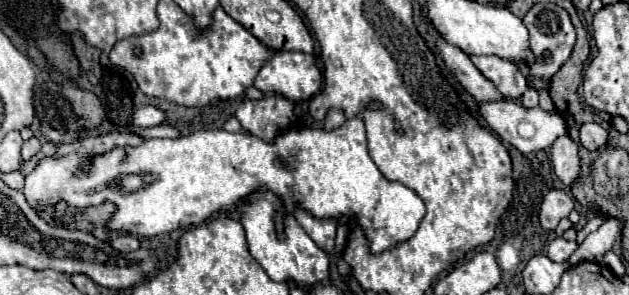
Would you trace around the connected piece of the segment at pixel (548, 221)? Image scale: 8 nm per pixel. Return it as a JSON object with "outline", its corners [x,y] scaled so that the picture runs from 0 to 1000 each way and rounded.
{"outline":[[[878,637],[859,698],[859,759],[865,780],[881,780],[893,739],[900,739],[913,705],[909,671],[887,637]]]}

